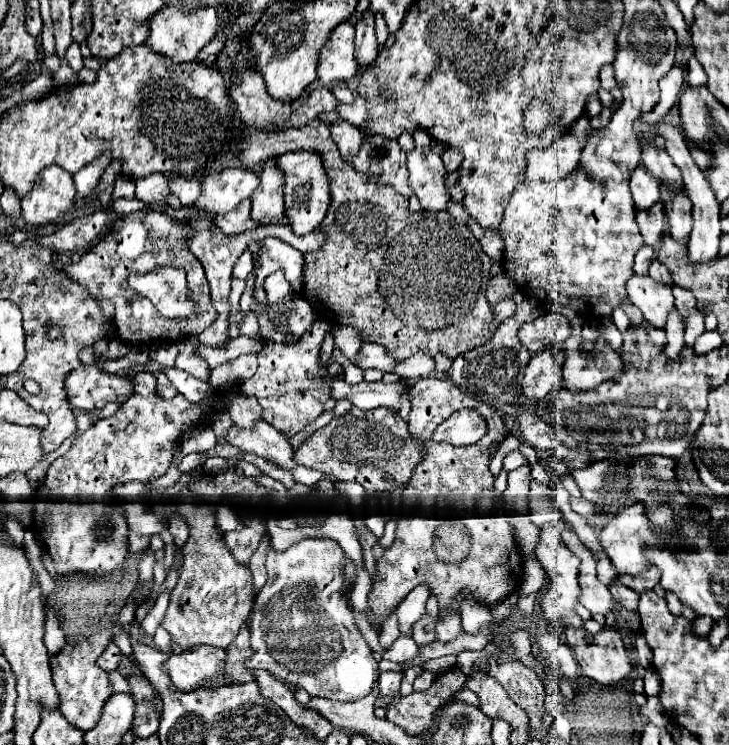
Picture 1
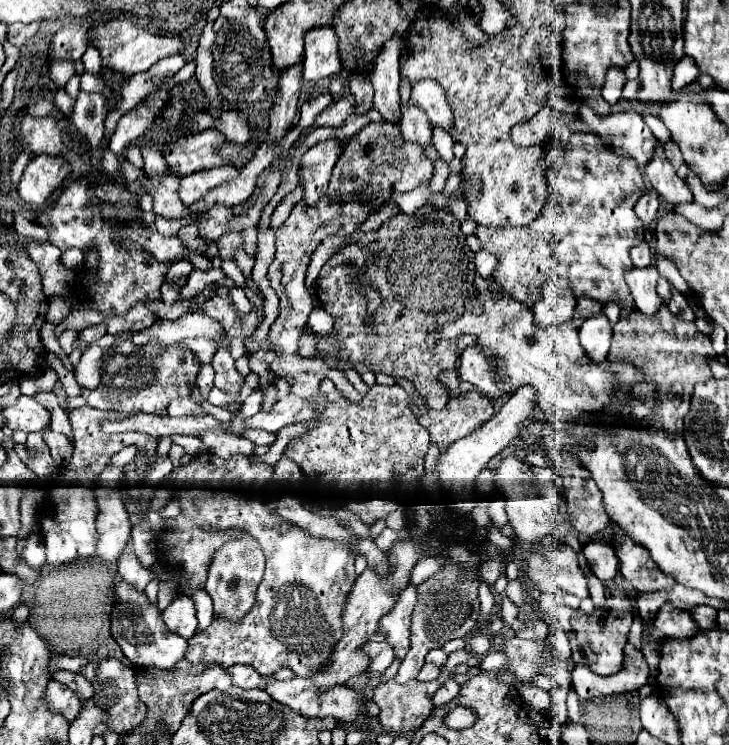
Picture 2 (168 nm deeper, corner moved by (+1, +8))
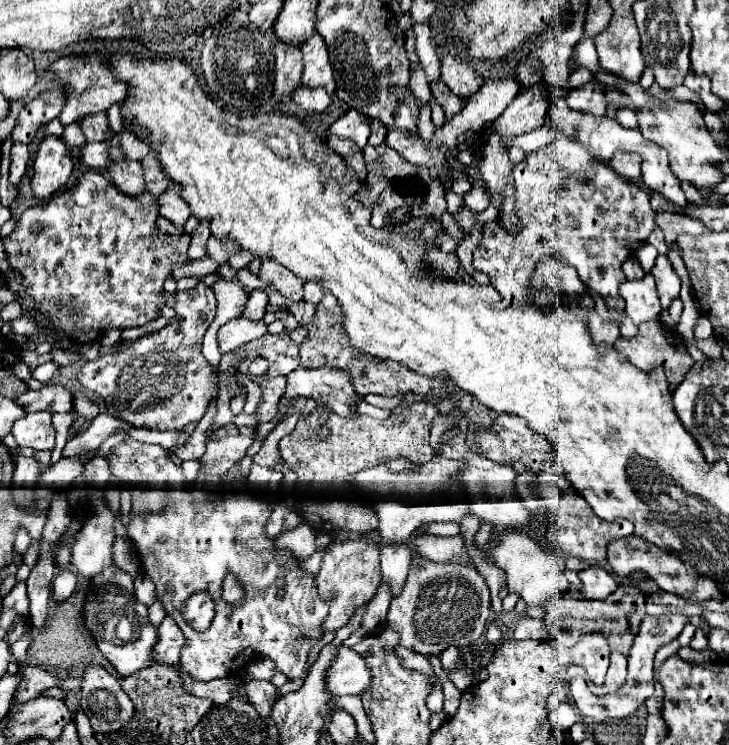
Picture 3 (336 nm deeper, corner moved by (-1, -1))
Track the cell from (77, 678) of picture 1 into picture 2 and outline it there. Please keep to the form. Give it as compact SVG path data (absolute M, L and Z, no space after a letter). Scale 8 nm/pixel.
M54 679L48 683L46 703L52 711L62 713L68 721L74 721L82 709L82 701L80 701L80 697L76 697L76 691L68 689L68 685L60 685Z

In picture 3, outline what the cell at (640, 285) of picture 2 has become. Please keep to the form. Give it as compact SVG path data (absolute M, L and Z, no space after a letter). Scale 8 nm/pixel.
M652 274L644 276L642 280L626 280L620 284L620 296L626 300L624 312L632 318L636 326L642 322L658 320L660 314L660 300L656 294Z

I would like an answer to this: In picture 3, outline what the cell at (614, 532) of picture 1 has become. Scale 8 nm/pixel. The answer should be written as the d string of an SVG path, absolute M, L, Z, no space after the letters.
M598 566L582 570L578 576L582 580L580 594L584 600L606 600L618 588L614 576Z

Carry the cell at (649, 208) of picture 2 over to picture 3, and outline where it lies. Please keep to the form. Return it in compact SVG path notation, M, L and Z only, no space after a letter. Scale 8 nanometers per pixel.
M658 226L652 230L652 234L650 234L650 238L648 238L648 244L652 244L652 246L658 250L658 254L662 254L662 256L668 254L668 246L666 246L666 242L664 242L664 234L662 234L662 230L660 230Z

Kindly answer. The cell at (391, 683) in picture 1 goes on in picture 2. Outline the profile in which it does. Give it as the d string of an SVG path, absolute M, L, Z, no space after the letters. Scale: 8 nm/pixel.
M458 563L444 565L440 571L436 571L428 581L418 585L418 603L412 613L412 629L414 629L414 645L410 645L408 655L404 657L398 675L394 677L400 683L406 683L410 679L416 679L418 671L424 665L424 657L430 649L442 647L450 639L462 637L466 631L470 631L476 625L480 601L478 601L478 581L470 581L462 575L462 567Z

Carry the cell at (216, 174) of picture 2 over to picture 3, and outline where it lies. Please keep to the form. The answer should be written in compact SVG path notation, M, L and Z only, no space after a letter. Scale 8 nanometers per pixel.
M172 184L164 194L158 196L158 210L160 216L172 222L176 228L182 228L184 222L190 218L190 208L180 198L180 188L176 184Z

